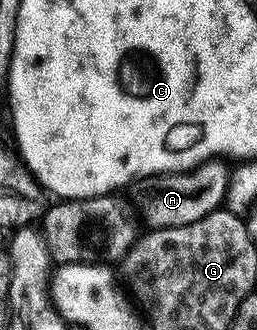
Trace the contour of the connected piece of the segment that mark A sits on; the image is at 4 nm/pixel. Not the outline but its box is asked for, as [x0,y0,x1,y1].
[137,158,231,230]

